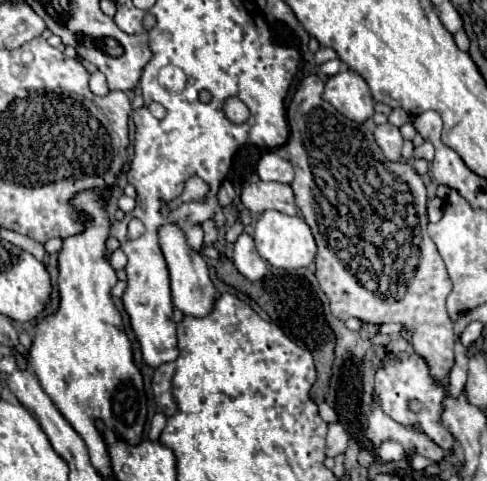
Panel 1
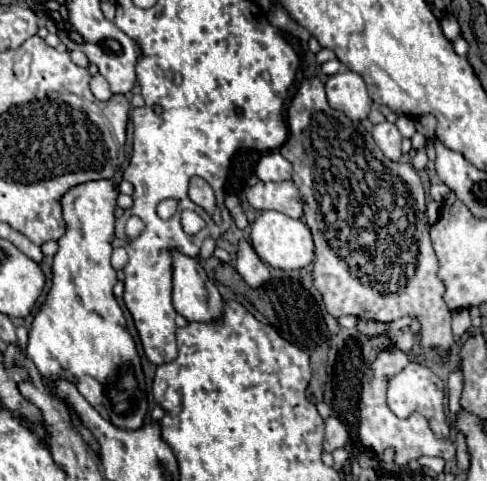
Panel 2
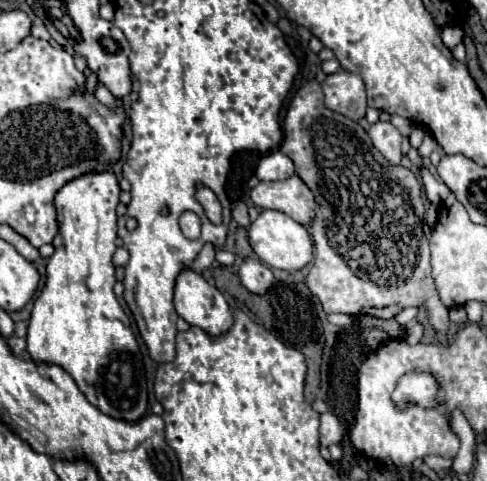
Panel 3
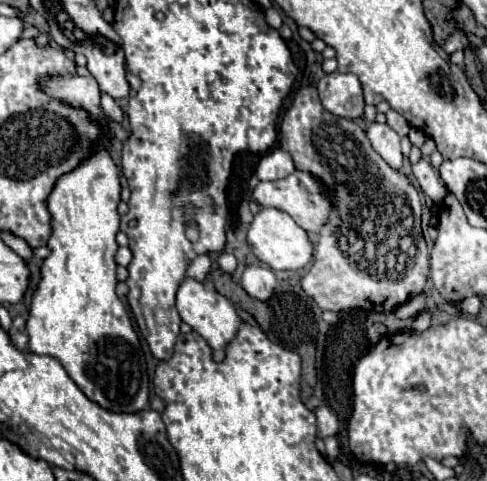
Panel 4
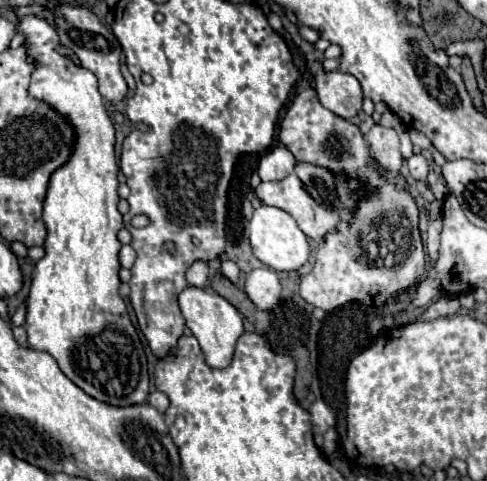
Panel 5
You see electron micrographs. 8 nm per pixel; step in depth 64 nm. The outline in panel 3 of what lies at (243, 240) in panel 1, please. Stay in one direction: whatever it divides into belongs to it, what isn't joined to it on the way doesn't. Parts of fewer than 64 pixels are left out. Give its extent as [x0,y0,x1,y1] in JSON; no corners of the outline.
[238,258,274,294]

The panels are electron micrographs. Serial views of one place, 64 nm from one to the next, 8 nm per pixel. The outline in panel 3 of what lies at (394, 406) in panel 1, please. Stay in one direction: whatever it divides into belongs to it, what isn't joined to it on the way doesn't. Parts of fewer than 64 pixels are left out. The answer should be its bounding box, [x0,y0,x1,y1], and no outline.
[392,372,440,408]

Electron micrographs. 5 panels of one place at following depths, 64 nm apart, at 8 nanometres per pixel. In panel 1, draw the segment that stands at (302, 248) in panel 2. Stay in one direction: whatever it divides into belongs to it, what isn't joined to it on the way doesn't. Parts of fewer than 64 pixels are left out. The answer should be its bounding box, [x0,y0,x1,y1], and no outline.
[254,210,316,268]

